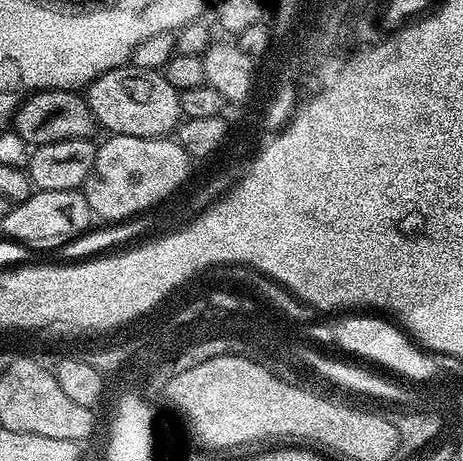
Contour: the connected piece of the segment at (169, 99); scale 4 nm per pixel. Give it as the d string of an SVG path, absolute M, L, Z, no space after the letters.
M125 65L118 69L108 70L89 83L86 89L86 98L90 105L91 112L94 113L97 124L109 134L134 136L134 137L154 137L165 138L183 120L181 113L180 94L160 71L142 70L131 65Z

